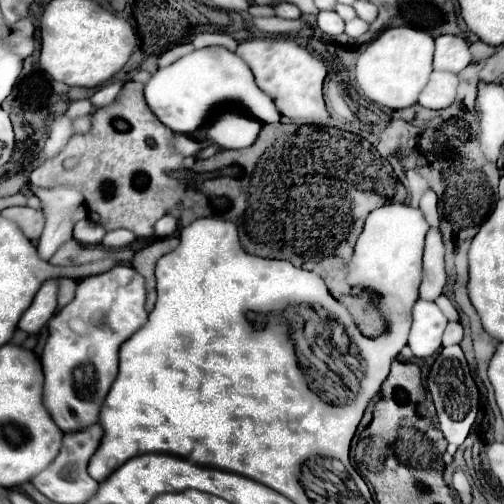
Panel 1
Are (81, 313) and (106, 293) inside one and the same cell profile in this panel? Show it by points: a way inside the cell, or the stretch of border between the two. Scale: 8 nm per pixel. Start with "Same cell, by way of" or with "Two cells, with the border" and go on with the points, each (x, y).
Same cell, by way of (93, 307)

